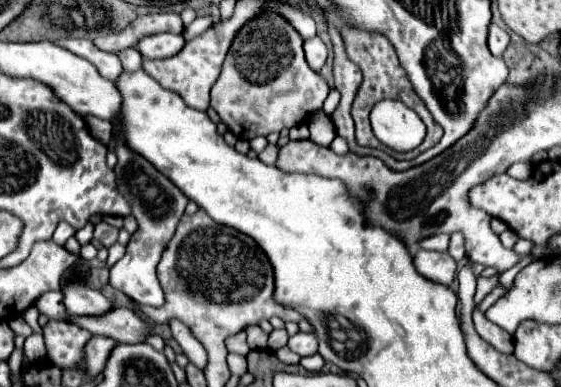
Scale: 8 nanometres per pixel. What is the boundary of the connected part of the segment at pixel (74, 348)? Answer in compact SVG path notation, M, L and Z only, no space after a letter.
M49 321L43 329L47 357L61 369L75 369L83 359L83 345L91 339L91 333L61 321Z

